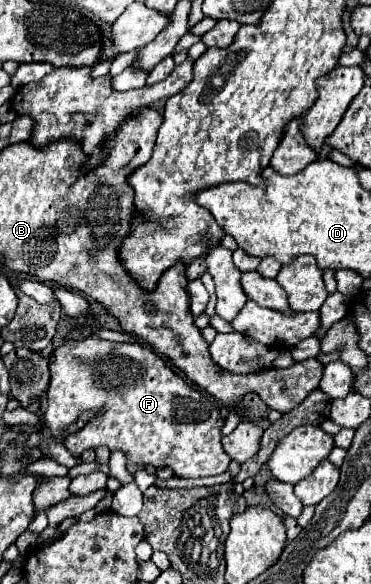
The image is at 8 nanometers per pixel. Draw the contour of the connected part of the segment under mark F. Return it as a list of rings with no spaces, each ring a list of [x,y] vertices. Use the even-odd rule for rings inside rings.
[[[84,339],[66,341],[58,347],[50,365],[50,387],[42,417],[46,431],[62,441],[72,455],[106,445],[112,451],[124,451],[130,463],[148,463],[156,469],[170,467],[182,479],[220,475],[232,461],[220,443],[224,417],[214,399],[192,389],[158,353],[140,343]],[[86,409],[104,409],[104,413],[86,423],[78,433],[62,435]]]

